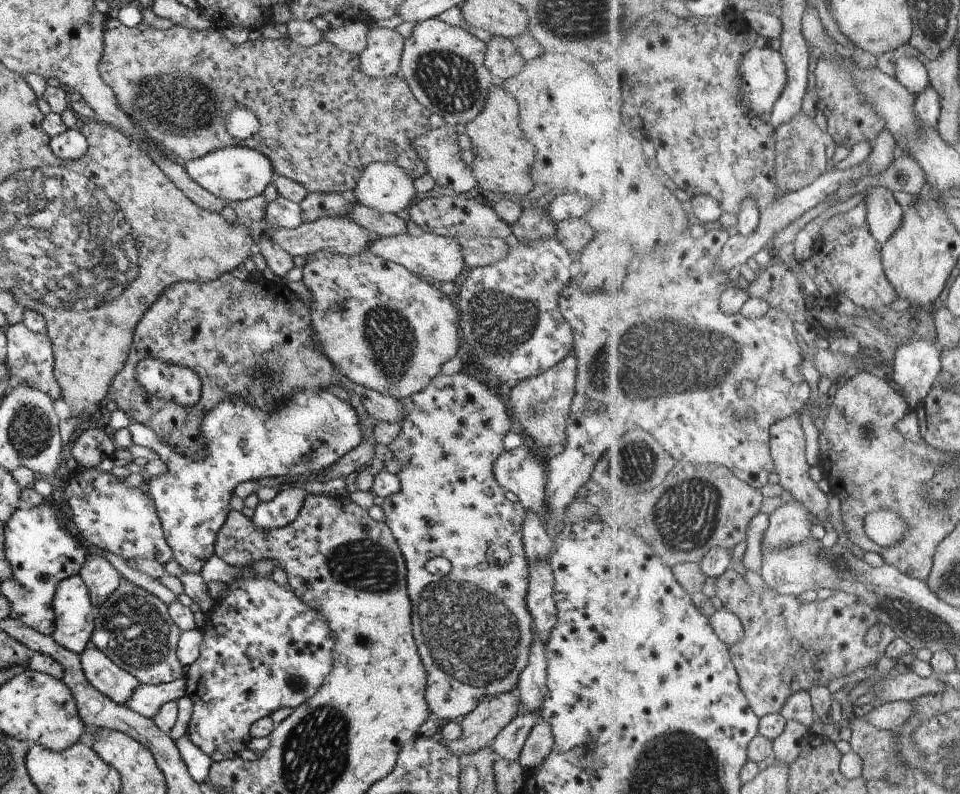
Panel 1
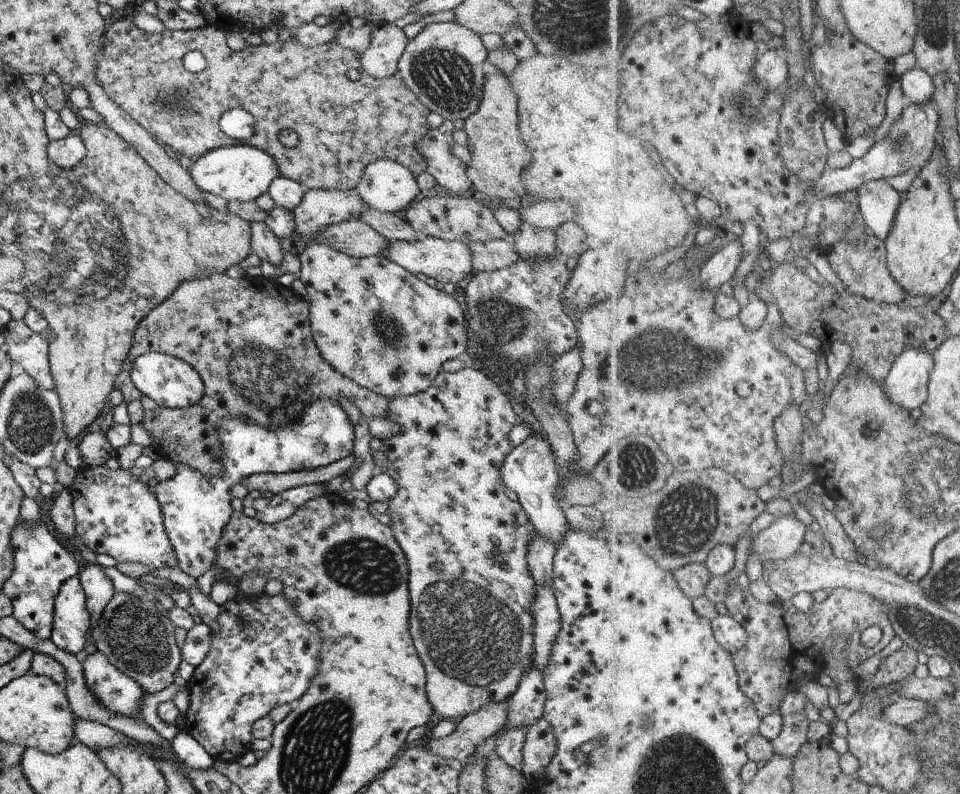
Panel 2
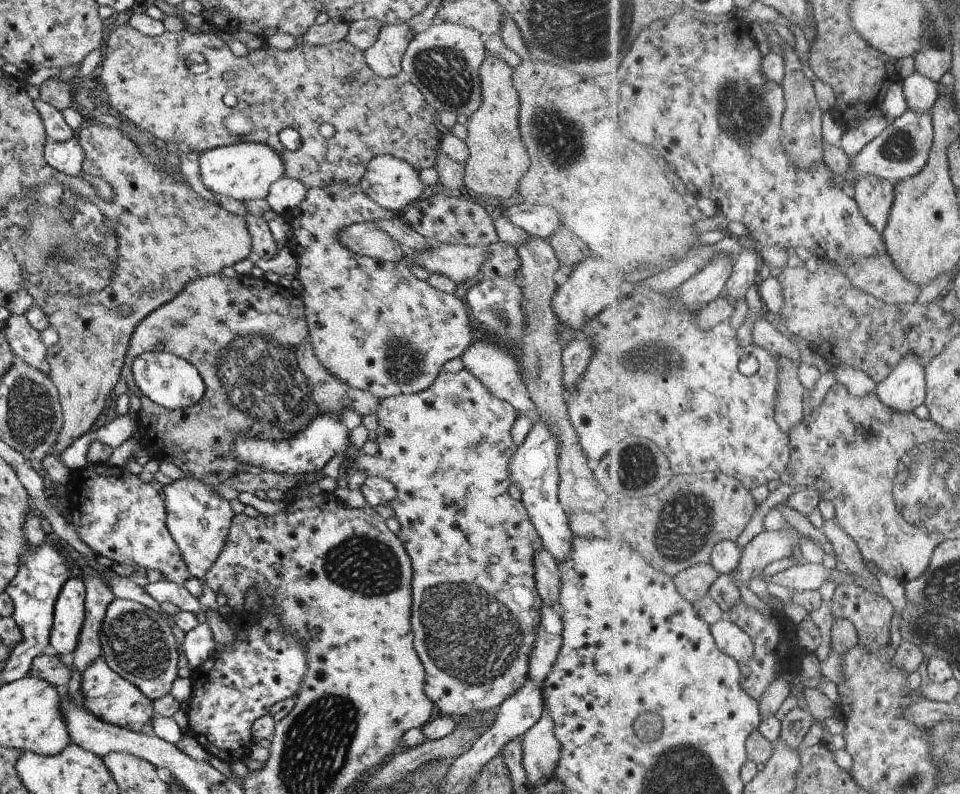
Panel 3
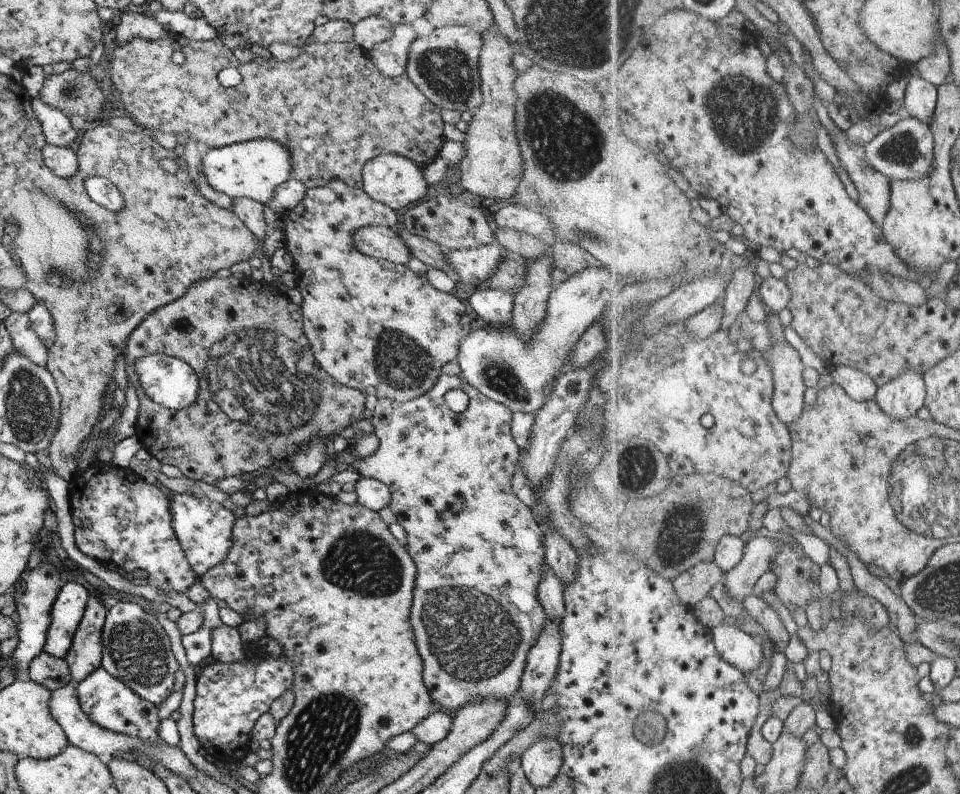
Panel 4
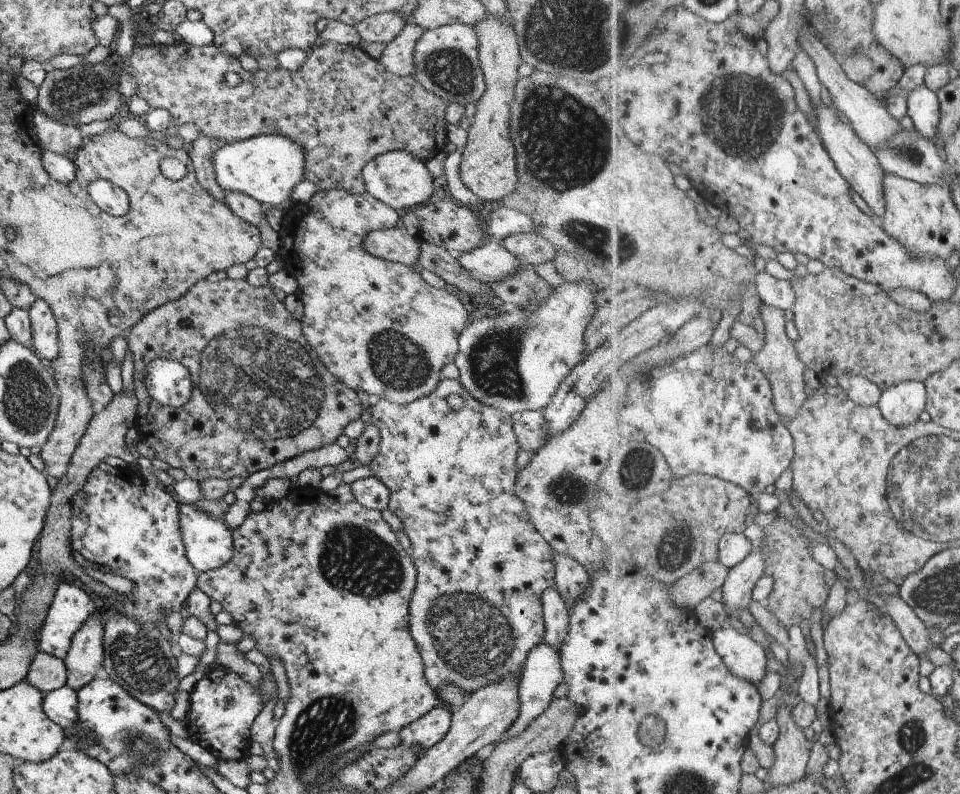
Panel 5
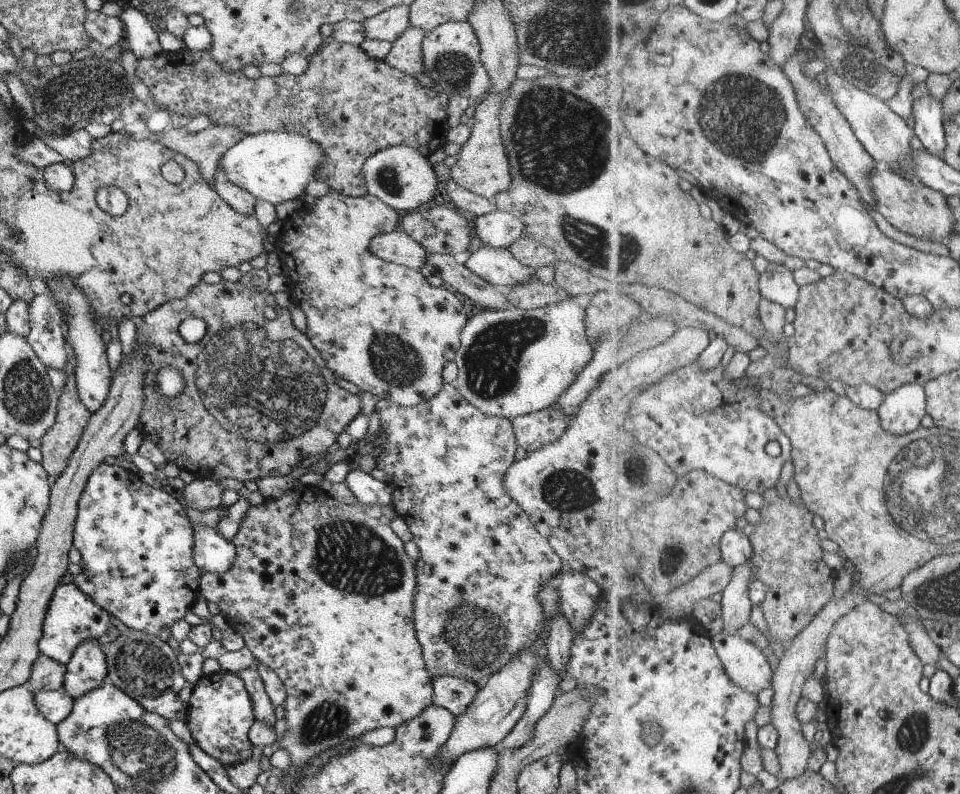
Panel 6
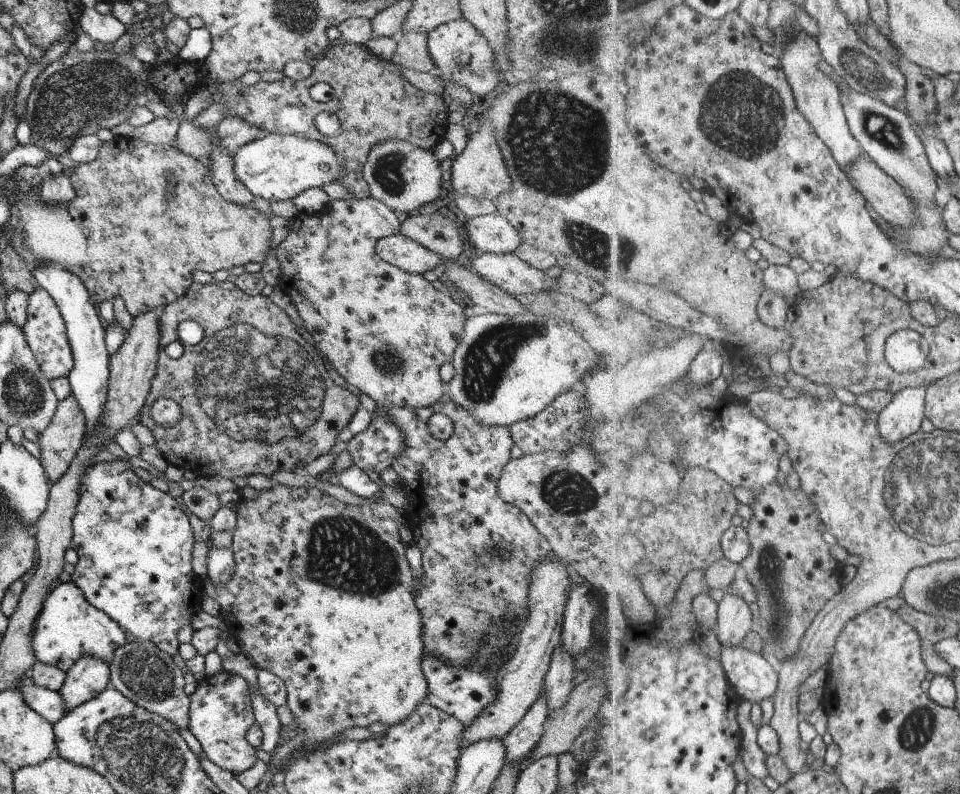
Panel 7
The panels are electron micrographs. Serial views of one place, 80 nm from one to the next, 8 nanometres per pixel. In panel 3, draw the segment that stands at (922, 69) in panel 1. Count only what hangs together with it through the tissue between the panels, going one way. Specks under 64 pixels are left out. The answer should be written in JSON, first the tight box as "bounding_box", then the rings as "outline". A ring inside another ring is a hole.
{"bounding_box":[904,72,940,113],"outline":[[[913,72],[904,79],[904,93],[911,113],[929,113],[940,97],[940,86],[931,77]]]}

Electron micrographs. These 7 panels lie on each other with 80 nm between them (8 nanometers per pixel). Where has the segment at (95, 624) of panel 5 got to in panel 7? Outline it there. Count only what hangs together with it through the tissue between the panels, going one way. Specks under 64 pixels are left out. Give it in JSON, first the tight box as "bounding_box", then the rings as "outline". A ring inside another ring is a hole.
{"bounding_box":[59,656,109,712],"outline":[[[95,656],[77,658],[65,672],[59,696],[66,712],[97,696],[109,685],[108,665]]]}

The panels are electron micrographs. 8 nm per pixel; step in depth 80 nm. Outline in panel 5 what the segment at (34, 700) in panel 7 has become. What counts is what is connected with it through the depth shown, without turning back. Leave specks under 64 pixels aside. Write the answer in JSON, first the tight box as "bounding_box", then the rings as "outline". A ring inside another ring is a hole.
{"bounding_box":[41,685,78,735],"outline":[[[67,685],[61,688],[49,691],[43,694],[41,699],[41,708],[45,716],[60,726],[63,730],[67,729],[70,735],[77,735],[74,732],[74,726],[78,725],[76,720],[76,692]]]}

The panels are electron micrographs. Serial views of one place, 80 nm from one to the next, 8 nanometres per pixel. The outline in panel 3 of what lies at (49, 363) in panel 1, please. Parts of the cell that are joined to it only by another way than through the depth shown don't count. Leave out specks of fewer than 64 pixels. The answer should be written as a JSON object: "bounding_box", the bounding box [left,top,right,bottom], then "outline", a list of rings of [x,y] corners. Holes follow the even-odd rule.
{"bounding_box":[3,315,47,375],"outline":[[[9,315],[4,322],[3,334],[15,359],[47,375],[46,347],[39,333],[27,322],[24,315]]]}

